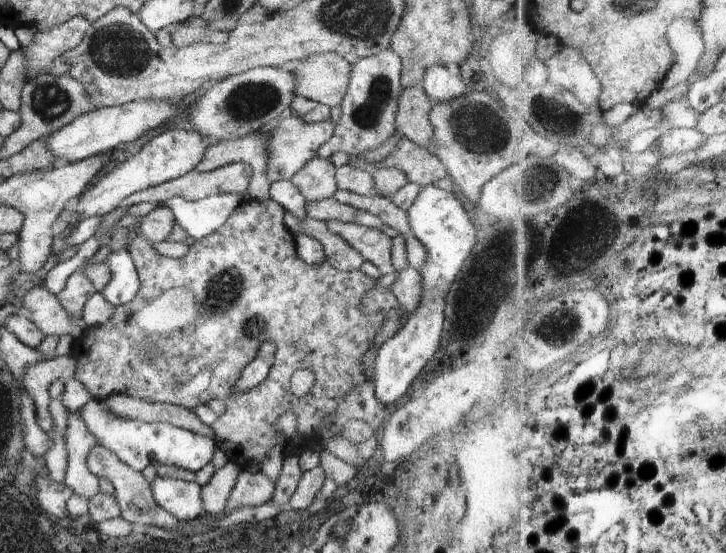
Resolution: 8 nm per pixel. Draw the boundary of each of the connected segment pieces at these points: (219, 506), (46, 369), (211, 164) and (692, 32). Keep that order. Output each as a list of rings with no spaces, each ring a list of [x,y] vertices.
[[[227,462],[222,468],[215,470],[211,479],[200,488],[204,512],[214,516],[223,512],[241,471],[240,466],[232,462]]]
[[[72,355],[40,360],[40,362],[26,368],[22,382],[24,382],[24,388],[30,394],[34,406],[36,406],[36,422],[44,432],[50,434],[54,428],[54,420],[52,420],[49,412],[50,386],[56,380],[65,382],[75,376],[76,360]]]
[[[264,130],[237,138],[236,140],[219,140],[206,150],[206,154],[196,166],[196,172],[212,172],[227,164],[246,163],[251,166],[251,177],[245,194],[254,200],[269,198],[271,184],[266,178],[268,170],[268,134]]]
[[[678,20],[670,28],[670,42],[674,44],[676,64],[661,84],[666,90],[690,80],[706,54],[708,42],[702,30],[701,20]]]

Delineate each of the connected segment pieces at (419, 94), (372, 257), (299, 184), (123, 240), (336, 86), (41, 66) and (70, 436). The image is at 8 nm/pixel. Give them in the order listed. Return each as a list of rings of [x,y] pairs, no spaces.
[[[405,88],[398,99],[395,118],[397,131],[426,150],[432,148],[434,138],[434,128],[428,118],[430,110],[432,100],[423,88]]]
[[[337,220],[325,223],[332,234],[341,236],[342,240],[346,240],[352,248],[358,250],[364,262],[374,264],[382,276],[397,272],[392,264],[392,238],[388,234],[358,223],[338,222]]]
[[[316,156],[304,164],[288,182],[300,190],[305,202],[318,202],[333,197],[338,190],[336,169],[329,158],[324,160]]]
[[[118,228],[109,240],[112,248],[106,264],[112,272],[112,278],[106,284],[106,288],[102,288],[102,292],[99,293],[114,307],[130,304],[140,290],[141,282],[127,249],[130,241],[128,228]]]
[[[324,53],[308,56],[306,60],[298,60],[294,70],[291,72],[294,74],[294,86],[296,86],[294,90],[296,95],[316,100],[316,102],[329,107],[340,107],[349,85],[352,66],[339,54]]]
[[[74,16],[62,26],[38,31],[34,44],[24,48],[26,56],[26,77],[29,80],[49,72],[54,60],[64,52],[76,48],[85,38],[85,32],[91,24],[84,16]]]
[[[68,413],[68,426],[65,434],[68,462],[64,483],[73,490],[73,494],[90,499],[100,492],[100,487],[99,478],[87,467],[87,456],[92,446],[99,442],[94,434],[90,434],[86,422],[78,414]]]

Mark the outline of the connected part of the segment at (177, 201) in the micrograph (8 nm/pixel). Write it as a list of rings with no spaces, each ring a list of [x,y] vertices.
[[[217,194],[192,202],[176,196],[166,199],[164,206],[172,210],[176,224],[180,224],[197,241],[224,226],[239,205],[238,198],[239,194]]]

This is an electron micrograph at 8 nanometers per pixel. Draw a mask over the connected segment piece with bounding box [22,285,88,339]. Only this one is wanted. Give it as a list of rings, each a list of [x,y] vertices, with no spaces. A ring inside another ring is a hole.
[[[45,285],[36,286],[28,290],[22,298],[23,307],[30,312],[31,321],[38,326],[44,336],[72,336],[80,338],[87,324],[82,318],[70,316],[56,295],[53,295]]]

